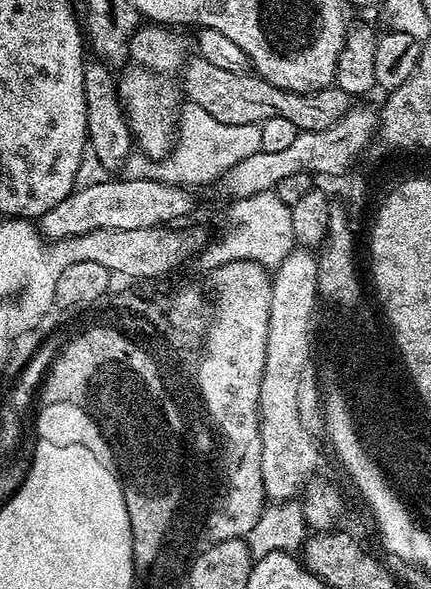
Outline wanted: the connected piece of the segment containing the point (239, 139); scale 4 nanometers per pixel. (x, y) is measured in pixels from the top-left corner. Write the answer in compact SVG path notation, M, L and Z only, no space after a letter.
M187 103L182 106L175 140L170 153L162 159L152 159L146 155L128 157L125 166L130 179L148 177L150 181L164 181L170 185L196 187L202 181L218 182L238 161L249 159L261 150L261 131L258 125L234 125L217 123L205 107Z

